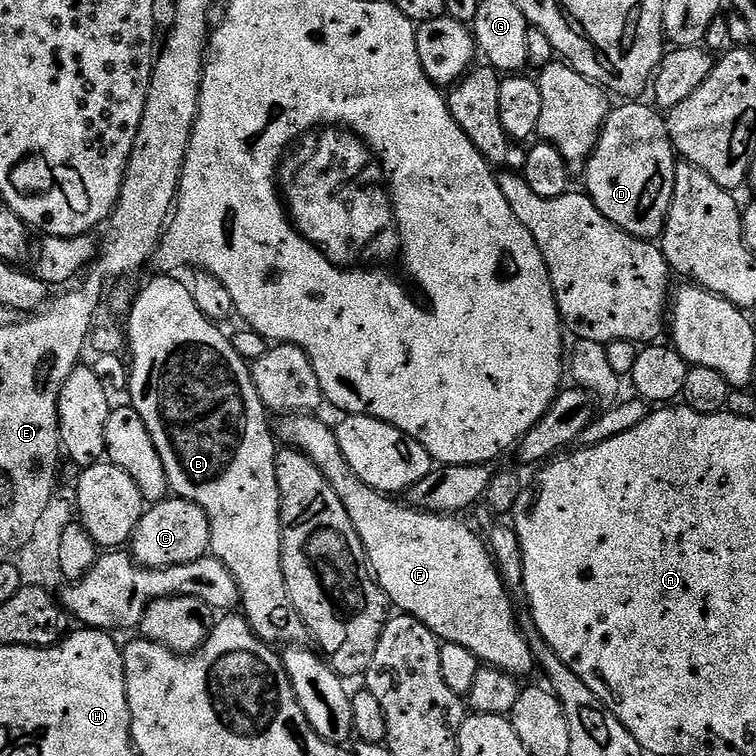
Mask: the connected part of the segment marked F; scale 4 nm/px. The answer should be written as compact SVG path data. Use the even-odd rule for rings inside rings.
M284 414L279 417L280 421L275 421L274 435L281 445L289 448L295 448L297 452L308 456L310 462L314 462L314 466L318 466L318 470L322 470L322 474L326 478L326 482L334 490L334 494L338 494L338 502L342 502L342 506L346 506L346 510L350 514L350 522L354 522L358 538L364 547L364 553L368 555L368 567L372 569L372 575L376 578L376 583L384 593L388 595L391 607L399 610L403 615L412 616L418 622L425 624L428 629L436 635L436 639L454 646L466 646L466 650L470 650L470 654L474 654L480 659L481 665L489 668L500 668L504 672L511 672L517 678L524 678L531 668L534 668L534 659L531 646L528 644L528 637L524 632L520 633L520 628L516 625L516 608L512 605L514 599L513 593L507 590L504 586L502 577L499 576L499 571L496 568L496 563L492 558L492 553L489 552L489 546L468 524L463 524L463 519L457 518L452 514L441 514L439 512L424 512L420 508L413 508L407 503L401 502L399 499L389 498L385 493L374 490L370 486L366 486L362 482L362 478L358 478L358 474L354 474L354 470L350 470L350 462L346 462L346 454L342 454L342 446L338 446L338 438L335 431L331 427L320 421L321 417L316 414Z

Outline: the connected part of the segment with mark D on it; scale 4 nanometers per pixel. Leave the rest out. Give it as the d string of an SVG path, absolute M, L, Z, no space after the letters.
M624 102L621 108L613 107L608 113L600 140L588 159L588 166L582 179L588 183L587 195L622 230L626 230L639 240L655 241L663 233L664 223L672 205L674 194L674 178L678 157L676 149L672 147L672 139L668 133L668 121L655 107L647 108L640 102Z

